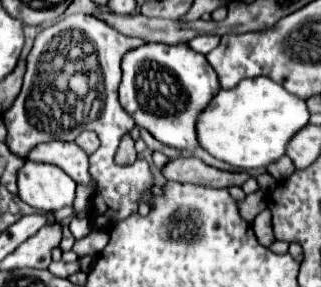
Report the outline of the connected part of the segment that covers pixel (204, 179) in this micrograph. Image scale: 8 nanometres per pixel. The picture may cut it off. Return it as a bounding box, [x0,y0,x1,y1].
[163,158,249,188]

